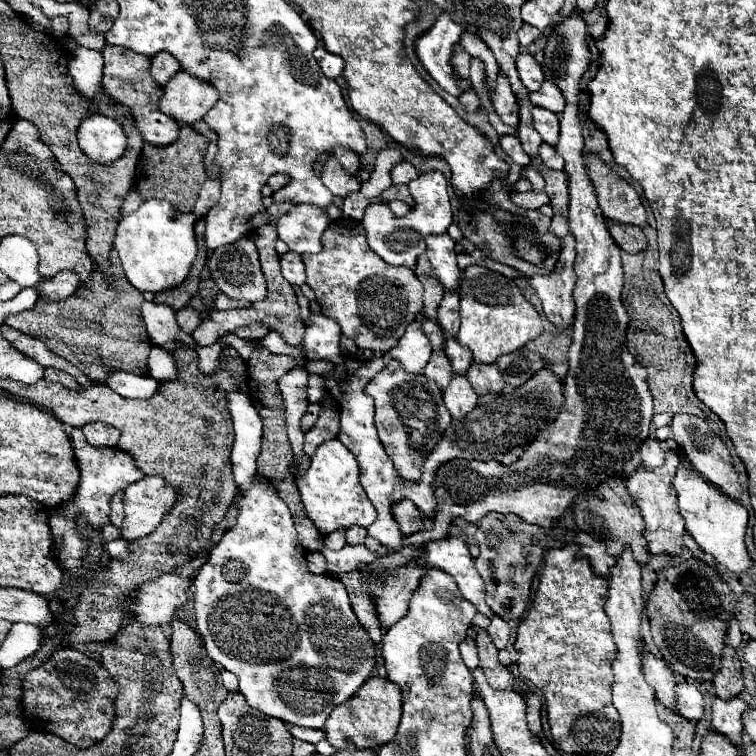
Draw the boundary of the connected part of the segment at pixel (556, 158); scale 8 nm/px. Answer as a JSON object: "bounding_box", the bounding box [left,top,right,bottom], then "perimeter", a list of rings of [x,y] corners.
{"bounding_box":[538,143,564,171],"perimeter":[[[542,143],[542,145],[540,145],[538,155],[540,155],[540,159],[542,159],[542,163],[544,163],[546,167],[556,169],[556,171],[562,171],[562,169],[564,169],[564,159],[562,159],[562,157],[556,153],[556,149],[550,147],[548,143]]]}

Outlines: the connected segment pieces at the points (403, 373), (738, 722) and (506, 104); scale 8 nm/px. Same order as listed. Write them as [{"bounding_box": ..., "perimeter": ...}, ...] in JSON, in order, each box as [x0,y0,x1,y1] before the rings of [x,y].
[{"bounding_box":[366,361,452,479],"perimeter":[[[390,361],[374,381],[368,383],[366,393],[376,401],[374,423],[388,457],[406,479],[420,479],[422,463],[452,421],[442,401],[442,389],[424,373],[410,373],[398,361]]]},{"bounding_box":[712,697,748,745],"perimeter":[[[714,697],[712,703],[712,727],[726,735],[734,745],[744,745],[742,741],[742,713],[748,709],[748,705],[734,697],[732,701],[718,701],[718,697]]]},{"bounding_box":[492,71,518,127],"perimeter":[[[498,71],[496,87],[492,93],[492,105],[494,105],[494,111],[500,115],[500,119],[506,125],[518,127],[518,105],[516,105],[516,97],[510,89],[510,83],[504,71]]]}]

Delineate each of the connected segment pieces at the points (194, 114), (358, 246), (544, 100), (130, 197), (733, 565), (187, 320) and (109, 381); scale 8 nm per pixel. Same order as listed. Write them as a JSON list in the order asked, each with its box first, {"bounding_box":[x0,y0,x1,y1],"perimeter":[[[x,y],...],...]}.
[{"bounding_box":[160,69,218,125],"perimeter":[[[180,69],[164,87],[160,111],[176,119],[178,123],[194,125],[204,117],[208,109],[212,109],[212,105],[216,105],[216,101],[218,91],[212,89],[212,83]]]},{"bounding_box":[302,219,422,351],"perimeter":[[[336,219],[328,225],[328,229],[322,235],[324,249],[316,255],[302,255],[302,261],[306,265],[306,283],[314,289],[316,301],[322,309],[322,315],[338,321],[342,327],[342,333],[350,337],[358,347],[364,349],[378,349],[388,351],[392,349],[398,339],[404,335],[406,327],[420,315],[422,311],[422,283],[408,267],[392,267],[384,259],[380,259],[366,241],[364,227],[358,221],[352,219]]]},{"bounding_box":[530,81,566,113],"perimeter":[[[544,81],[540,91],[530,93],[530,101],[532,101],[532,105],[544,107],[544,109],[548,109],[552,113],[560,113],[564,109],[564,105],[566,105],[564,95],[560,93],[560,89],[552,81]]]},{"bounding_box":[120,189,144,215],"perimeter":[[[130,189],[130,191],[126,193],[126,197],[124,197],[124,203],[122,203],[122,207],[120,207],[120,213],[122,213],[122,215],[132,213],[132,211],[136,211],[142,203],[144,203],[142,195],[140,195],[136,189]]]},{"bounding_box":[674,457,754,575],"perimeter":[[[680,457],[680,467],[674,477],[674,489],[680,503],[680,513],[686,519],[686,531],[694,537],[702,551],[712,555],[720,565],[724,565],[728,571],[736,575],[748,571],[754,563],[744,543],[748,511],[738,501],[724,497],[716,487],[706,483],[684,457]]]},{"bounding_box":[176,307,200,333],"perimeter":[[[184,307],[178,311],[176,315],[176,321],[180,325],[180,329],[184,333],[192,333],[198,325],[200,325],[200,317],[198,317],[198,311],[194,311],[192,307]]]},{"bounding_box":[106,369,158,397],"perimeter":[[[118,369],[106,377],[106,385],[122,397],[152,397],[152,393],[156,393],[158,381]]]}]

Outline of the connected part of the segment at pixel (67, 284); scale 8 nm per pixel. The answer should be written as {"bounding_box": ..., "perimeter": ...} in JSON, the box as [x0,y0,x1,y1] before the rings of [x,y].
{"bounding_box":[37,271,80,299],"perimeter":[[[62,271],[54,279],[41,281],[38,283],[37,291],[39,297],[48,297],[48,299],[62,299],[70,297],[78,287],[80,287],[80,277],[70,271]]]}

